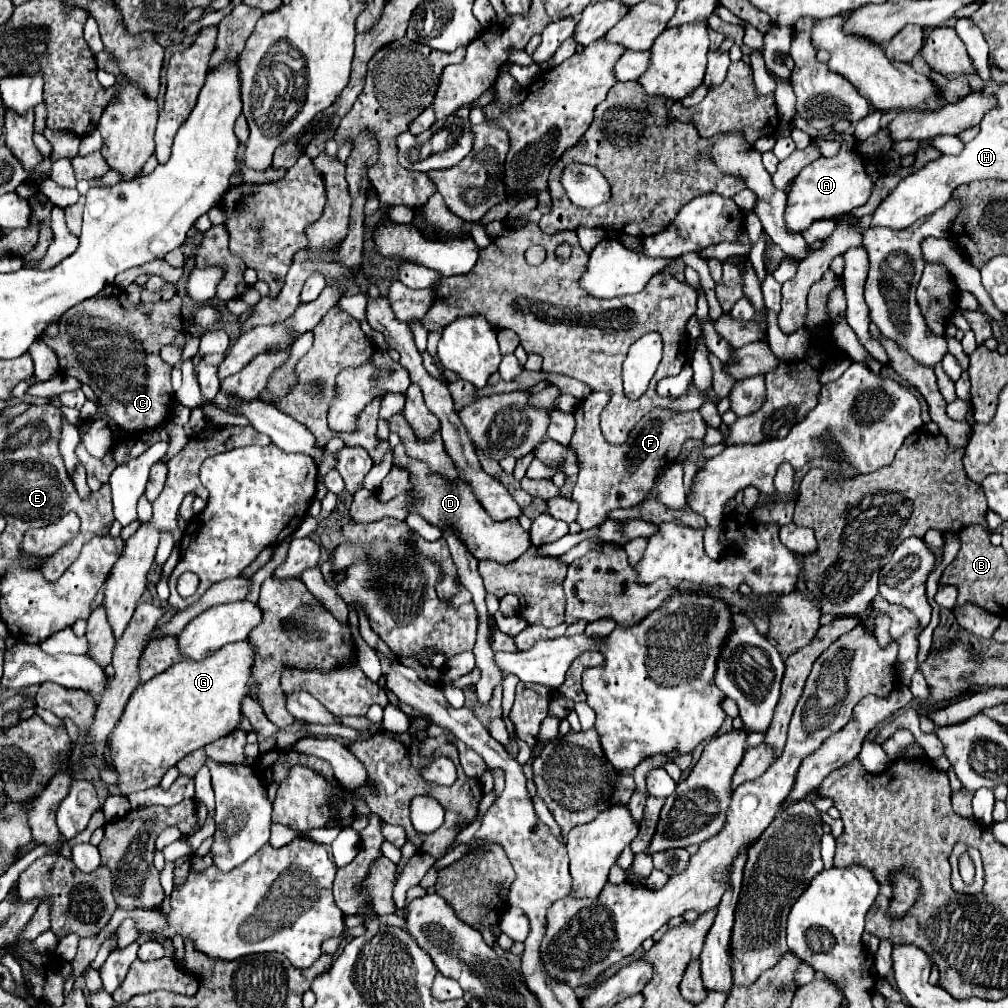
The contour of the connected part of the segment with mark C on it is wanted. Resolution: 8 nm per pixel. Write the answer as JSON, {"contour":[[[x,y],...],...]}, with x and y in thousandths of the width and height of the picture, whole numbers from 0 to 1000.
{"contour":[[[111,282],[109,286],[103,286],[97,294],[69,306],[60,315],[60,331],[56,335],[44,333],[44,339],[58,351],[60,367],[87,381],[99,395],[101,407],[105,407],[113,415],[113,419],[125,427],[127,435],[133,435],[139,433],[145,425],[157,425],[167,415],[167,399],[173,393],[173,385],[169,379],[171,363],[159,355],[159,345],[171,341],[173,333],[183,329],[181,325],[179,294],[173,294],[171,298],[159,302],[131,304],[125,296],[125,290]]]}

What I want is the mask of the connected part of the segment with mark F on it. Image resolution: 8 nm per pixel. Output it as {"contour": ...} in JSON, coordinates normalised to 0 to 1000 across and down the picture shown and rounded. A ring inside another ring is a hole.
{"contour":[[[587,389],[569,407],[571,427],[565,444],[573,452],[575,468],[567,488],[567,496],[573,496],[575,500],[571,516],[577,526],[599,520],[603,516],[603,510],[611,504],[625,504],[635,500],[645,488],[653,470],[671,456],[677,446],[677,440],[681,437],[696,437],[702,425],[692,409],[669,411],[661,407],[649,407],[629,423],[619,440],[605,440],[597,433],[593,423],[593,405],[599,405],[601,397],[603,393],[599,389]]]}

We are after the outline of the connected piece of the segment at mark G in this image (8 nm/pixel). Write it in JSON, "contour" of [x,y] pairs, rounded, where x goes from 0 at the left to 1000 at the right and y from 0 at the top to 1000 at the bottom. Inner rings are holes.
{"contour":[[[230,637],[198,657],[181,655],[155,673],[139,679],[109,728],[111,754],[123,790],[157,780],[161,770],[179,752],[226,730],[238,720],[240,694],[252,688],[252,649],[254,641],[250,637]]]}

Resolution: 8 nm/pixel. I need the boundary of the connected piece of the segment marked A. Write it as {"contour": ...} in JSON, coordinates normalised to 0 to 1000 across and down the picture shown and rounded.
{"contour":[[[839,135],[839,141],[835,143],[833,151],[827,157],[813,155],[784,181],[782,202],[778,212],[782,230],[794,232],[812,218],[841,212],[847,206],[859,202],[867,181],[857,173],[857,157],[853,153],[845,153],[847,147],[849,147],[849,139],[845,135]]]}

